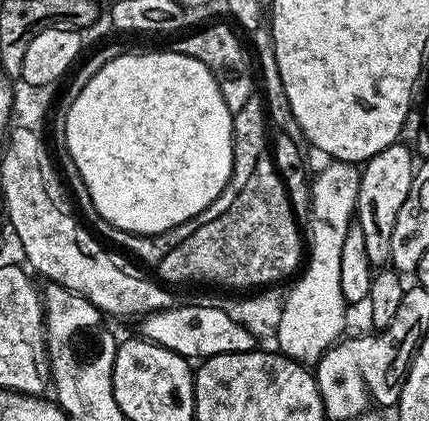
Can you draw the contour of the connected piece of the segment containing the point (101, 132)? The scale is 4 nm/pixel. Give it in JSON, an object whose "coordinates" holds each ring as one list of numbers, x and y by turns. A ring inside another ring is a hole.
{"coordinates":[[171,50,171,52,126,52,123,51,116,58,112,58,80,90,80,94,72,102,72,106,66,112,66,145,72,154,72,162,76,162,76,170,80,170,80,178,84,178,84,186,88,186,88,194,92,194,92,206,107,222,125,232,133,232,140,236,155,236,157,232,166,232,169,228,180,226,188,222,194,216,203,212,224,190,228,178,232,174,232,146,234,145,234,135,232,134,232,122,234,117,224,106,224,98,220,98,220,90,196,62,196,58,188,58,183,52]]}

